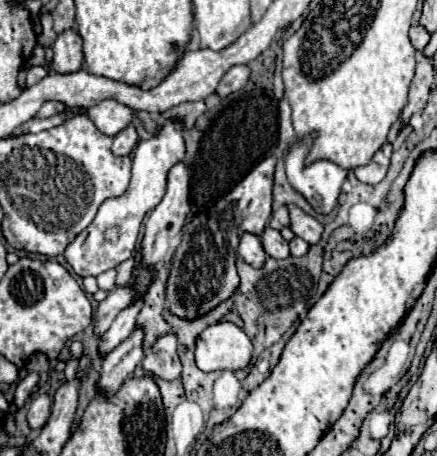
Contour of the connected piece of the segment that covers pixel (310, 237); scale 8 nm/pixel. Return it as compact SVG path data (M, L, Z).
M289 205L289 219L291 219L291 231L301 237L303 241L307 241L309 245L315 245L319 239L321 239L321 233L323 233L323 225L307 215L303 209L299 209L297 205Z

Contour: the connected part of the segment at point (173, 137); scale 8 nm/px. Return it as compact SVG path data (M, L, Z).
M167 121L155 137L139 141L133 155L133 177L127 191L121 197L111 197L103 201L95 219L91 221L91 227L83 229L63 253L67 263L79 277L97 277L107 269L115 269L119 263L133 255L143 217L161 201L161 197L165 195L167 173L175 163L183 161L183 157L185 141L181 135L181 125L175 121Z

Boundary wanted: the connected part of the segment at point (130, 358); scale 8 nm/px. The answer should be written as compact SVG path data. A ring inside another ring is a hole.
M135 327L133 333L115 347L105 363L103 363L103 375L99 379L99 389L105 389L109 395L119 389L119 385L135 371L135 367L145 357L145 331L143 327Z

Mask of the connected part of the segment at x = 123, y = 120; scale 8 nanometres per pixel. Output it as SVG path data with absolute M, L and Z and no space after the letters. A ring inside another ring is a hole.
M103 99L95 107L89 107L87 115L97 125L99 131L103 131L105 135L113 137L123 127L127 127L127 123L131 123L133 111L127 105L121 105L115 99Z

